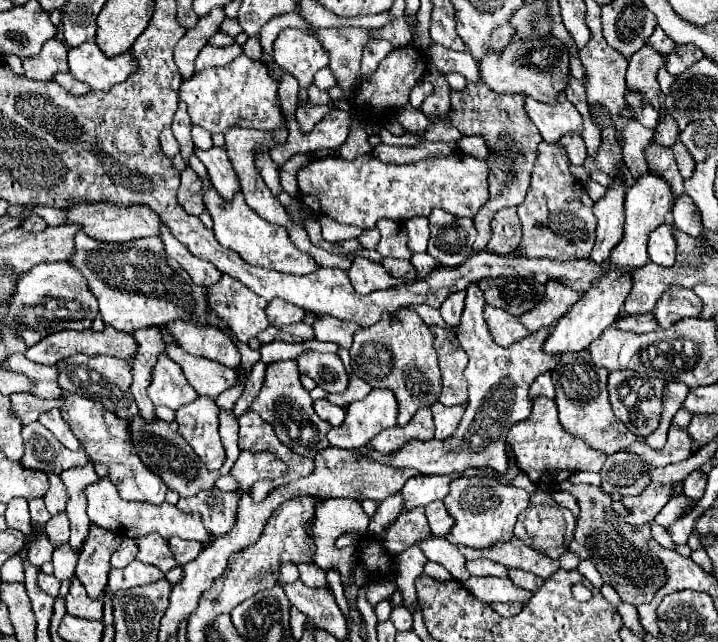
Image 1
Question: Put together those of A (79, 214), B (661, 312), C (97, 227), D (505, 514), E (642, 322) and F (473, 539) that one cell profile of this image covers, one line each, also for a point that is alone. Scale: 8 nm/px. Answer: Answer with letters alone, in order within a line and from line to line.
A C
B
D F
E

